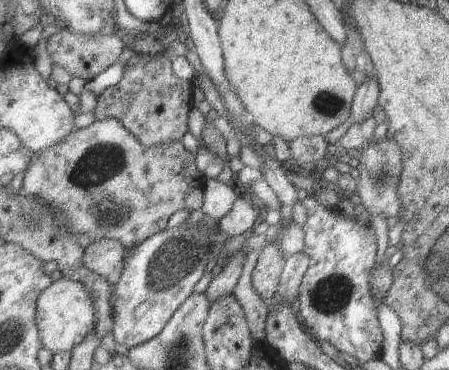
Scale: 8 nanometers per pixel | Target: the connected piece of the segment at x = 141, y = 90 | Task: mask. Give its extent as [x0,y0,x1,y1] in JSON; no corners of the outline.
[93,48,193,147]

